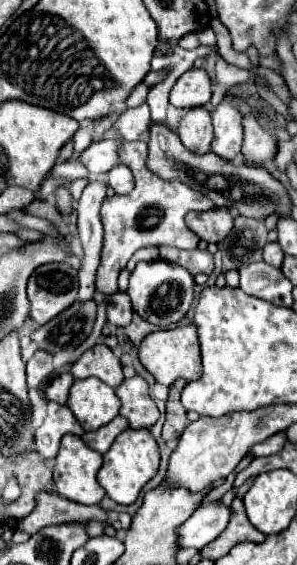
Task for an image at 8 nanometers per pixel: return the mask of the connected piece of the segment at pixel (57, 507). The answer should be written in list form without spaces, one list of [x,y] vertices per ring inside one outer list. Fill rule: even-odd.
[[[38,493],[36,509],[18,523],[18,529],[28,533],[38,533],[48,525],[62,525],[62,523],[90,523],[90,521],[106,521],[108,511],[100,505],[80,505],[68,501],[56,493]]]

